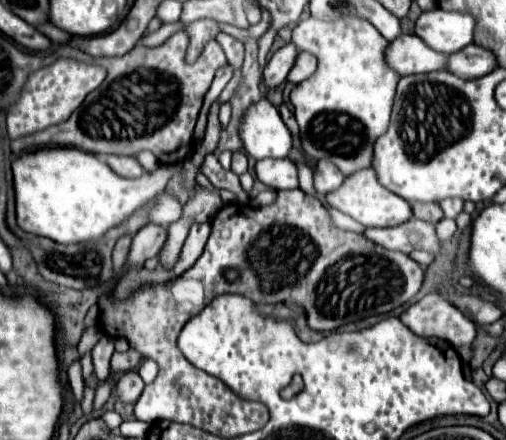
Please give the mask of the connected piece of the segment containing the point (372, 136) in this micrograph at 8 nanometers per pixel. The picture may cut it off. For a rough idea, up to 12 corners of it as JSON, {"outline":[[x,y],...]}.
{"outline":[[309,16],[291,92],[301,148],[369,168],[399,74],[359,16]]}

